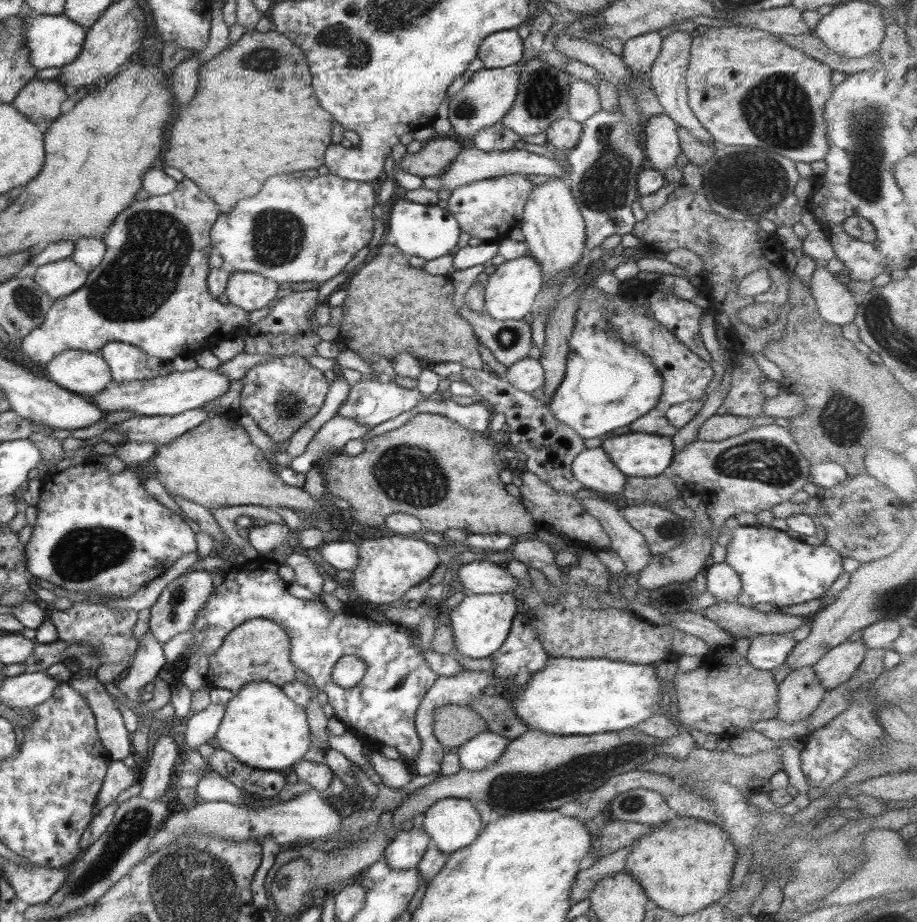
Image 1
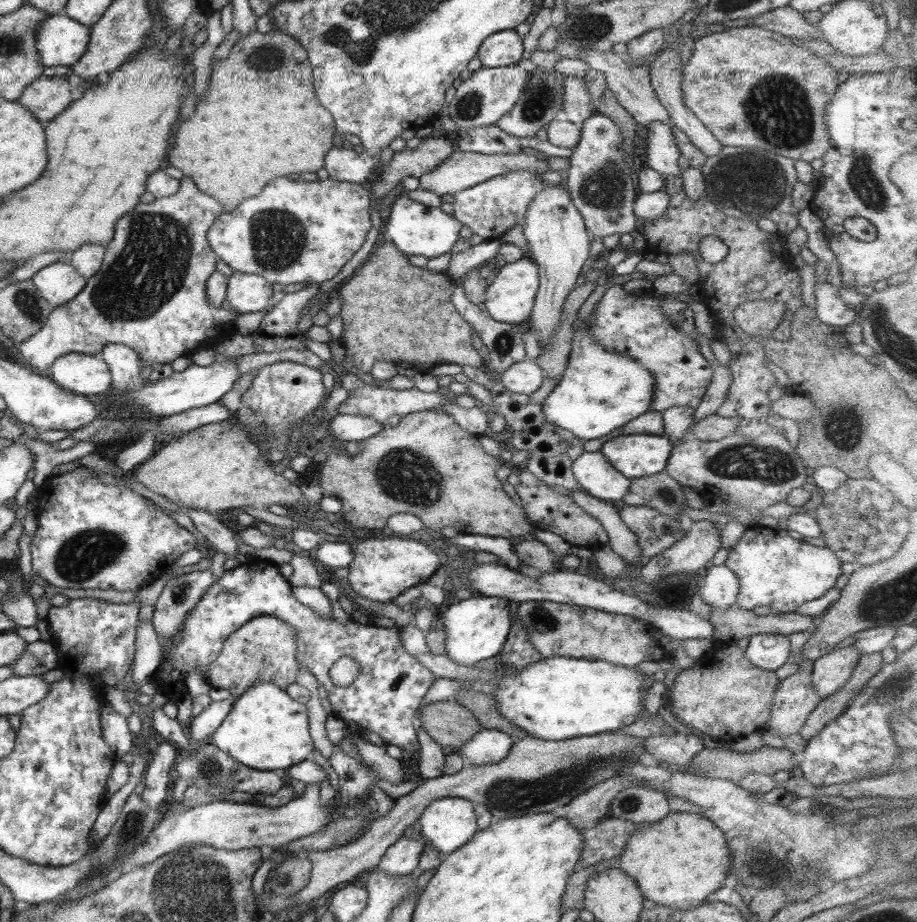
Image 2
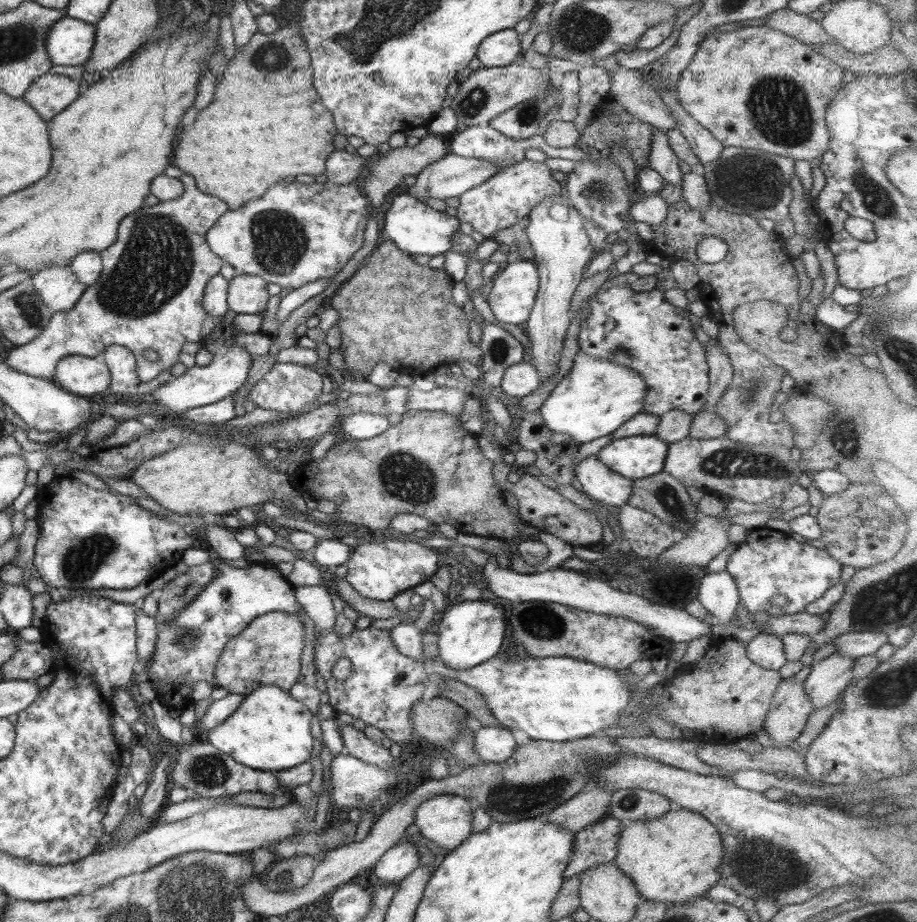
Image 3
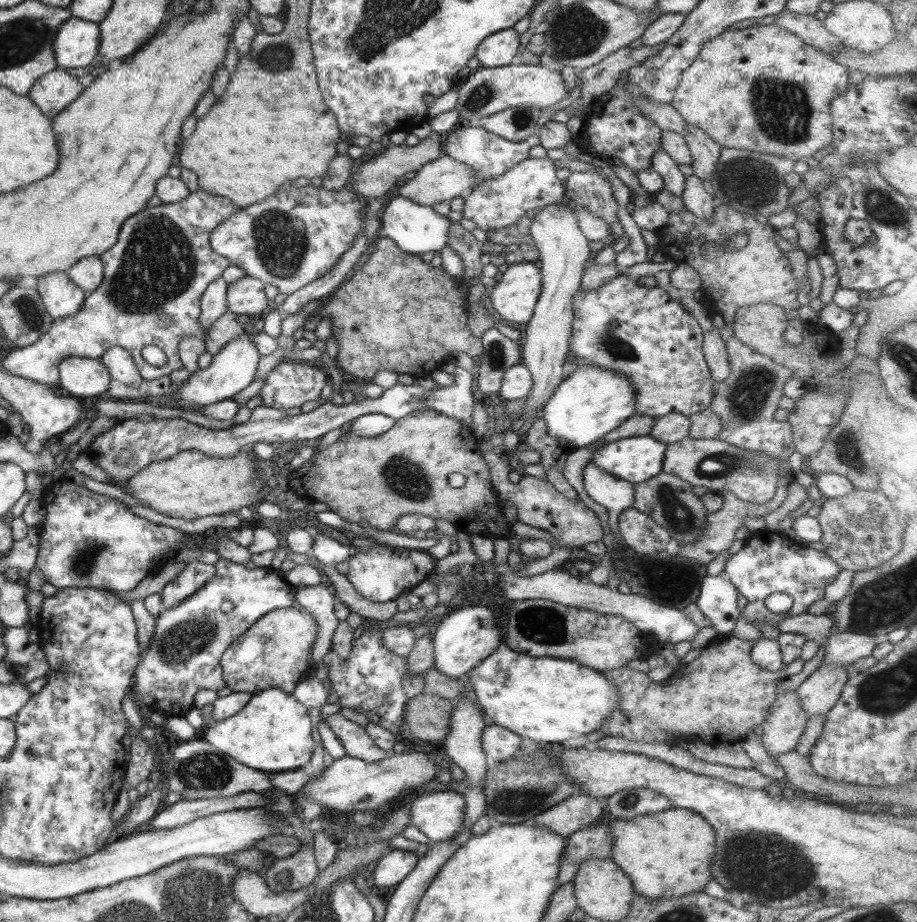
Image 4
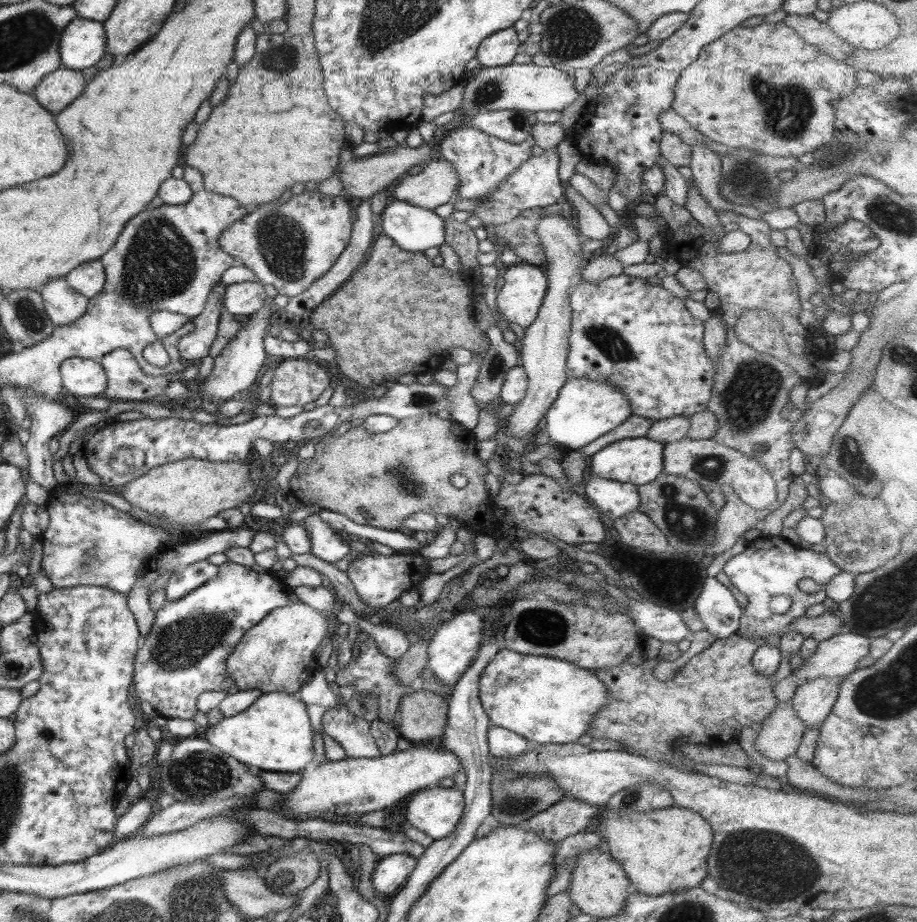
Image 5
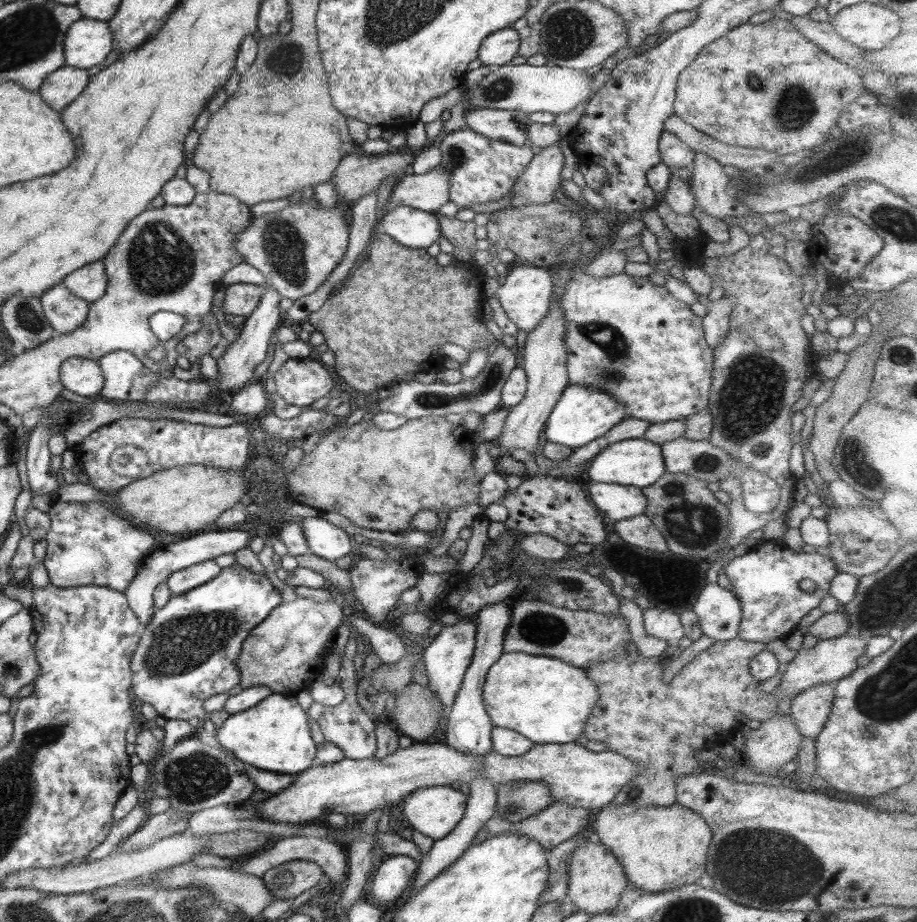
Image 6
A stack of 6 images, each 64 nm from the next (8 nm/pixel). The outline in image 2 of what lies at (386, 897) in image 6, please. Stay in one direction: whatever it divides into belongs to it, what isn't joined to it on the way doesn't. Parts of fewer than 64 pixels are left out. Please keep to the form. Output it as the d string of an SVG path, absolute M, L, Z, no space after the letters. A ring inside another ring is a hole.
M399 838L381 855L376 870L395 877L409 875L418 866L425 845L418 841Z

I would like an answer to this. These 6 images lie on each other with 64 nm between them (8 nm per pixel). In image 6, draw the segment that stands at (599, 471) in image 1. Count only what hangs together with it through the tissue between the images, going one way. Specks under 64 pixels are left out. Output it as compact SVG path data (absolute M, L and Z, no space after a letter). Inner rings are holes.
M590 482L586 492L608 525L617 520L639 516L645 510L645 495L635 486Z

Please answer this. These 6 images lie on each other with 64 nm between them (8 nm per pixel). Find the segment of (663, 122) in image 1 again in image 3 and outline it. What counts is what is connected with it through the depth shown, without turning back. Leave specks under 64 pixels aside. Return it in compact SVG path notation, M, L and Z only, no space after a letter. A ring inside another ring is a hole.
M654 128L647 156L647 166L657 172L665 184L681 186L682 173L677 167L678 158L673 154L673 150L669 148L669 142L667 142L667 136L664 132L661 129Z

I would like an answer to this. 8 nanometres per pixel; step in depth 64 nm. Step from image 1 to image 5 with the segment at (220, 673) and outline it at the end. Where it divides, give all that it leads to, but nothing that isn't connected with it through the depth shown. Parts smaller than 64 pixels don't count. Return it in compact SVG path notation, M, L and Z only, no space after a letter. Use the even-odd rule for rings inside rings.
M297 601L271 610L251 626L225 658L225 671L238 691L259 689L267 694L277 691L293 695L313 673L319 671L315 650L327 630L326 614Z

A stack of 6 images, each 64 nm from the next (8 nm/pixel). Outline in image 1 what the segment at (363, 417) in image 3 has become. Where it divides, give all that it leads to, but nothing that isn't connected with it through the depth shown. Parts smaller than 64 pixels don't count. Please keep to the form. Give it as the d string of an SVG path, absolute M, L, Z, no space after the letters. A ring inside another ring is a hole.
M335 414L313 434L309 444L305 446L305 452L291 459L288 468L305 475L314 466L321 466L331 455L343 452L347 440L357 440L367 430L367 425Z

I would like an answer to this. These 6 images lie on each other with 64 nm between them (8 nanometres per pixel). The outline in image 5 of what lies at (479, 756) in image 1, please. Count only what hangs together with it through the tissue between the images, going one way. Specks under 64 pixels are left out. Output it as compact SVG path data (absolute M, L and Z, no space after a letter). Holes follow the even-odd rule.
M488 726L487 749L492 758L516 757L526 750L525 746L527 741L521 735L500 726Z

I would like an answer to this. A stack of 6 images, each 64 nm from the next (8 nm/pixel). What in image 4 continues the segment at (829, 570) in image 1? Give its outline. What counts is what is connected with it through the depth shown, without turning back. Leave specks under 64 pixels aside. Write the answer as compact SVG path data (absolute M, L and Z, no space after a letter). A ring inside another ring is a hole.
M763 529L749 534L740 550L727 559L722 574L747 600L745 607L739 610L740 616L753 626L769 624L775 627L787 618L807 613L809 604L821 599L825 585L833 582L840 569L840 566L837 566L825 551L807 547L796 539L789 539L783 533ZM771 592L783 592L791 596L793 604L787 610L787 614L771 614L763 606L765 597Z

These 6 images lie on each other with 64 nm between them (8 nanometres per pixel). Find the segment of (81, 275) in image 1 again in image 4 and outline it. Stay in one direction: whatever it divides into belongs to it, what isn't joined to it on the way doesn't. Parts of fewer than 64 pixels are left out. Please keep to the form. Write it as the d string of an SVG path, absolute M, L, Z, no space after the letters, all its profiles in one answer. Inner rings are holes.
M65 271L37 276L36 291L52 321L73 316L85 298L83 290L69 280Z

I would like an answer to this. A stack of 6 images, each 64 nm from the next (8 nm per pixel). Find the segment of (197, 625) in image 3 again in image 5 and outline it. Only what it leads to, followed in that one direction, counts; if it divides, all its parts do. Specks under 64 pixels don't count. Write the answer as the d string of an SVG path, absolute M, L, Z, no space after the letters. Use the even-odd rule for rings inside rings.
M231 561L223 562L217 566L217 574L211 576L207 582L204 582L201 586L191 590L191 592L185 594L185 596L172 600L172 602L165 602L164 606L154 612L153 624L149 633L139 641L137 654L133 659L133 692L137 696L139 701L148 702L151 708L155 710L156 714L163 716L165 719L169 718L181 718L183 720L191 719L193 714L196 712L195 702L197 702L197 696L203 694L203 692L211 692L211 690L223 690L226 691L229 687L233 686L233 679L227 675L225 671L225 658L233 646L237 644L237 640L241 638L242 634L245 634L246 630L249 630L251 626L255 626L259 620L263 619L271 610L282 608L289 603L289 598L286 597L286 588L281 584L278 575L273 575L272 572L260 570L257 568L246 567Z

